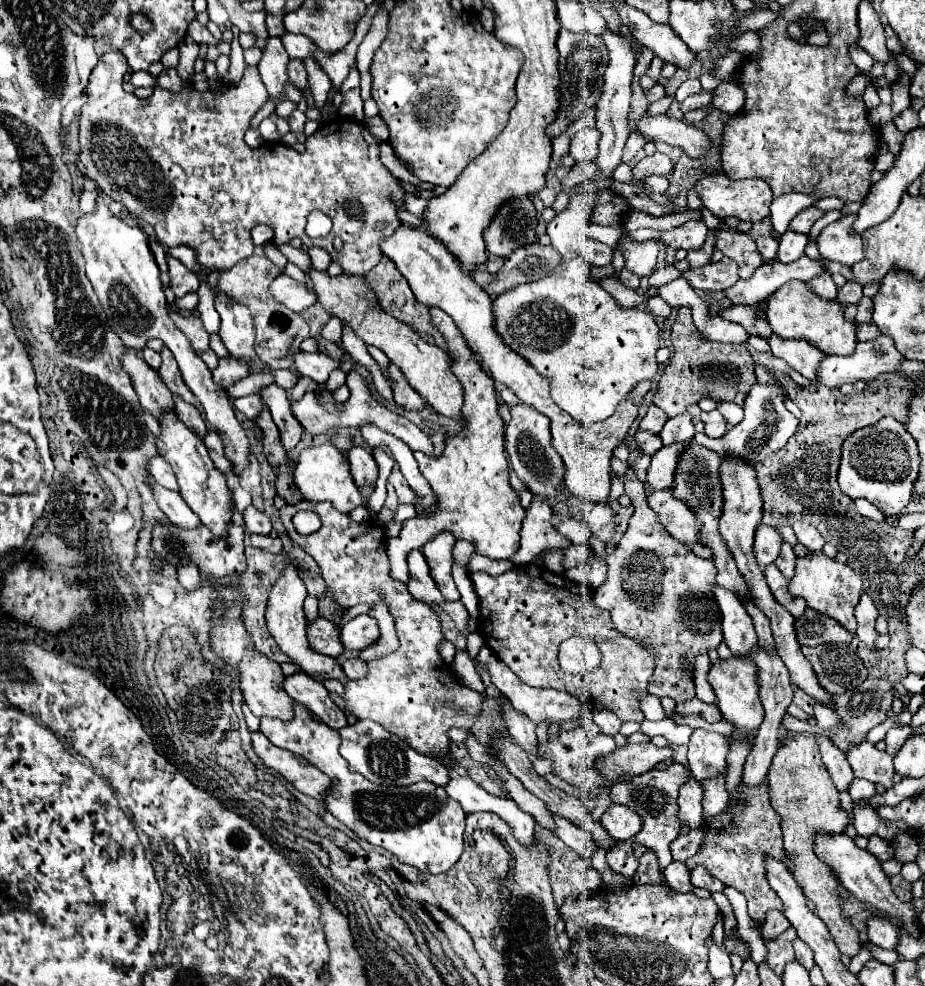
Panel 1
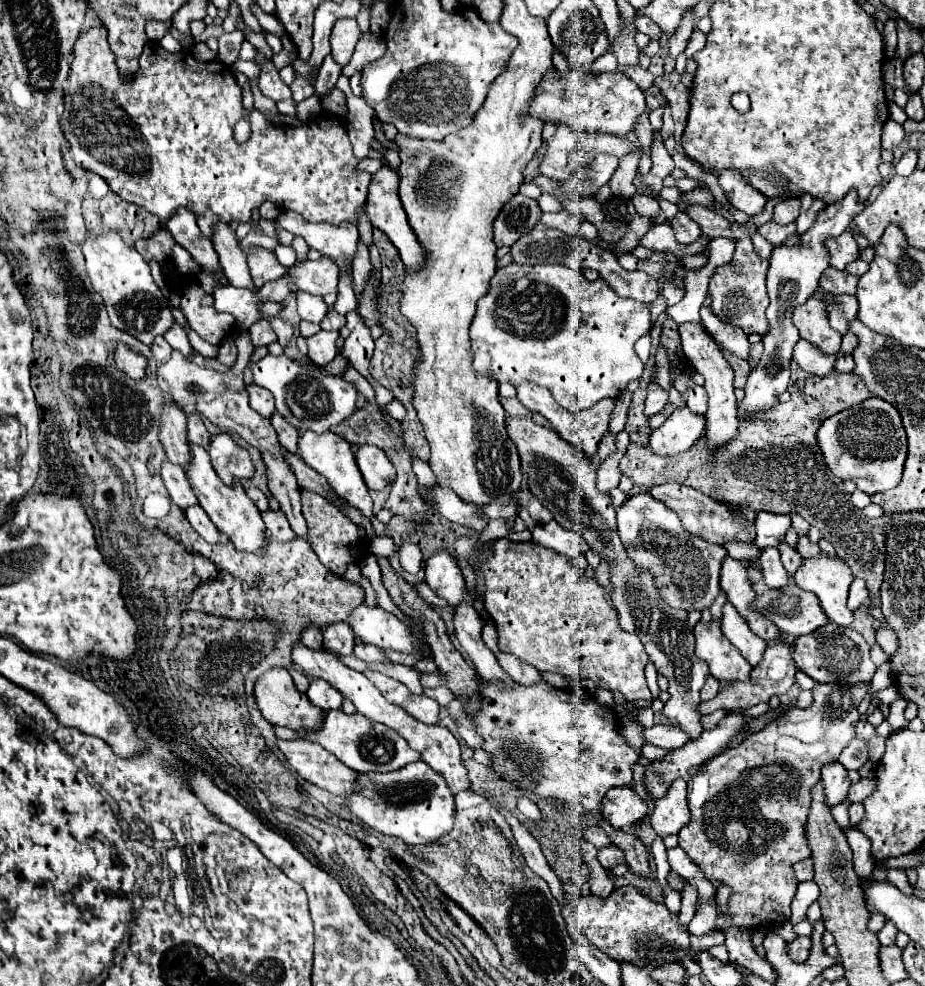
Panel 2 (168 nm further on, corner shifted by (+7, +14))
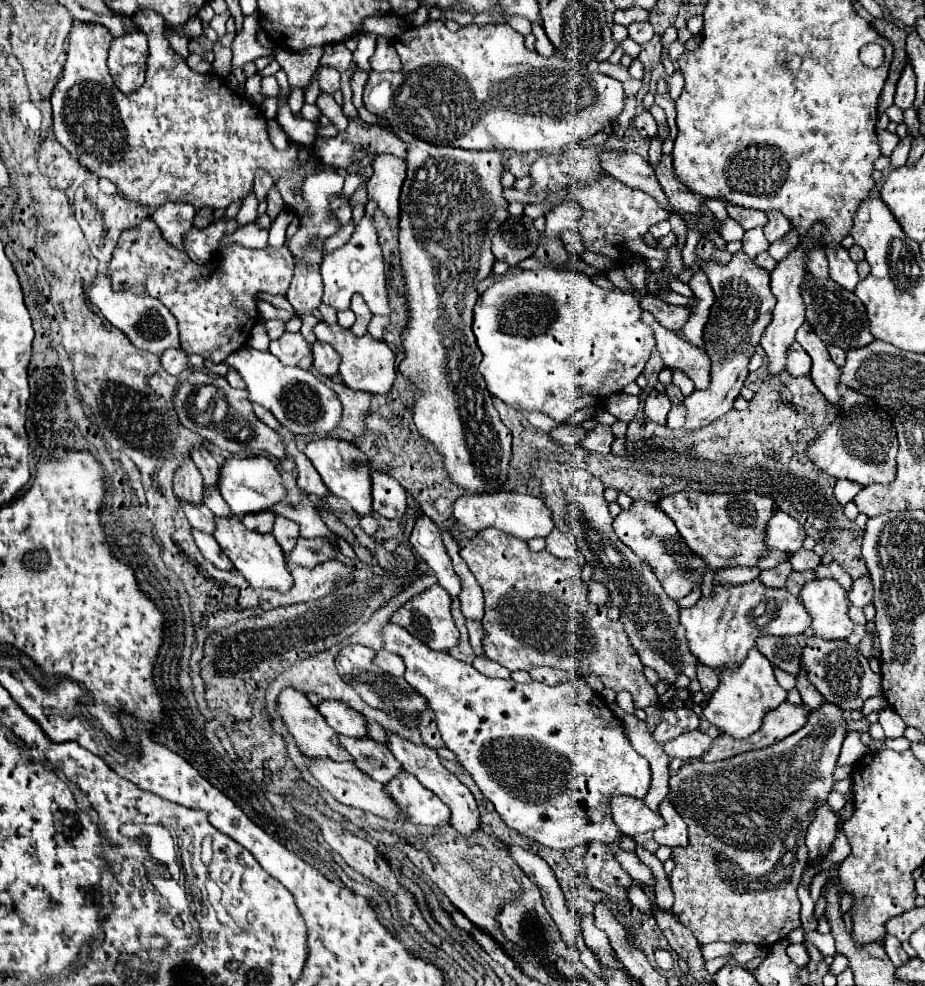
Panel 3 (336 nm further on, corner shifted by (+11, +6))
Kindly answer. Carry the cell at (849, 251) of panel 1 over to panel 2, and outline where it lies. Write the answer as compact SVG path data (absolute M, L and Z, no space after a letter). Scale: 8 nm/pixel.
M845 230L839 238L829 238L825 242L829 256L831 256L831 266L835 266L837 270L845 270L845 266L853 260L859 258L859 248L855 244L855 238L849 230Z

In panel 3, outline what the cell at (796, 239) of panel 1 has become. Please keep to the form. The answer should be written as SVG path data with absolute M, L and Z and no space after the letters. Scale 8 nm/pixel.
M753 228L753 230L747 230L745 236L743 236L743 252L751 258L755 258L759 252L765 252L769 250L769 242L763 234L763 228Z

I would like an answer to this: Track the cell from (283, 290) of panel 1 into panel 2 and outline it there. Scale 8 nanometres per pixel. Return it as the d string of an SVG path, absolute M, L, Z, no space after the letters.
M321 258L317 262L307 262L293 268L293 278L297 290L307 290L309 294L337 294L341 268L333 258Z

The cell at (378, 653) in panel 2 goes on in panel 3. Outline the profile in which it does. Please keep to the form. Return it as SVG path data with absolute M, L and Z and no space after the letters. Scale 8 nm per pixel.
M377 650L375 652L375 666L379 666L383 672L387 672L393 678L401 678L405 674L403 660L397 654L391 654L387 650Z

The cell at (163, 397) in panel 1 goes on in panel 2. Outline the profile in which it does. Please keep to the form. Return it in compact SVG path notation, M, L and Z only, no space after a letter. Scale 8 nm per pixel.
M177 406L165 408L159 438L167 450L167 460L171 464L179 464L183 468L191 464L191 450L187 444L189 442L187 440L187 416L183 414L181 408Z

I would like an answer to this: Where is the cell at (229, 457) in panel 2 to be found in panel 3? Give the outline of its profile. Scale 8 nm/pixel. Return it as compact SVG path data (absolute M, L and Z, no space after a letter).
M227 458L225 464L219 470L219 482L217 482L223 500L229 504L231 512L243 516L249 512L261 512L261 510L271 510L273 504L283 502L285 490L281 486L281 476L275 470L275 466L263 458Z

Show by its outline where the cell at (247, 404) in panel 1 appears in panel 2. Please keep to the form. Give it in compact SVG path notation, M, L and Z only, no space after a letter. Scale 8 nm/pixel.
M247 386L249 392L249 404L255 412L259 412L263 418L273 418L275 414L275 400L271 398L271 392L263 390L261 386Z

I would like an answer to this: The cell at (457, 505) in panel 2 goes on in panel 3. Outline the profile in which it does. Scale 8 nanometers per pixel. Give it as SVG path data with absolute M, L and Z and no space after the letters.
M503 492L503 494L481 494L481 496L471 496L465 494L453 502L453 518L465 528L465 530L485 530L489 526L495 526L499 530L505 530L509 534L515 534L523 540L531 540L535 536L549 536L553 528L551 512L543 504L541 498L533 498L529 494L519 494L519 492Z

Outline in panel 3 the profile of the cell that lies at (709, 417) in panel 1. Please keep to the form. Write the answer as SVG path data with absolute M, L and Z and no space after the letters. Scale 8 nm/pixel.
M673 370L673 372L675 372L675 374L673 374L673 384L679 386L679 390L681 390L683 396L689 396L689 394L695 390L691 378L689 378L687 374L683 374L681 370Z

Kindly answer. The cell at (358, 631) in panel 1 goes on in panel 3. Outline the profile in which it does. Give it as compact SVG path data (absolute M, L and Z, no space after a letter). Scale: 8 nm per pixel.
M387 624L383 626L383 648L387 652L393 652L393 654L399 654L407 666L405 670L405 680L409 686L413 686L421 696L427 698L429 706L433 708L435 712L435 720L437 720L437 728L441 732L441 738L445 742L445 746L457 754L461 766L473 776L475 784L479 786L479 790L483 792L483 796L487 800L493 802L495 810L499 812L499 816L505 820L505 824L513 830L517 830L519 834L525 834L533 840L537 840L539 844L543 846L549 846L549 848L555 848L555 850L569 850L573 846L581 846L581 844L591 844L591 842L605 842L605 844L611 844L617 840L619 836L619 828L615 826L613 818L611 818L611 810L609 810L609 800L613 796L619 796L619 794L629 794L629 796L639 796L643 798L649 790L649 782L651 782L651 770L649 770L649 764L643 756L639 756L629 738L625 736L625 728L623 724L619 722L619 718L611 712L611 708L603 702L603 698L599 694L595 694L583 680L581 680L581 674L575 674L569 682L561 682L557 686L547 686L547 684L541 684L541 682L531 682L531 684L519 684L515 680L497 680L497 678L487 678L483 676L481 672L477 672L471 664L465 664L461 660L455 660L453 656L449 656L447 652L435 652L431 650L427 644L419 642L415 636L411 636L407 630L403 630L401 626L395 626L395 624Z

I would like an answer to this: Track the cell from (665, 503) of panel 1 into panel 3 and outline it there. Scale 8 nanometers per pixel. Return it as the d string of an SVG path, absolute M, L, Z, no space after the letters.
M677 492L661 498L659 508L675 522L687 546L703 556L711 568L725 566L755 566L757 558L767 550L763 542L765 524L775 512L769 496L753 492L741 494L703 494L703 492Z

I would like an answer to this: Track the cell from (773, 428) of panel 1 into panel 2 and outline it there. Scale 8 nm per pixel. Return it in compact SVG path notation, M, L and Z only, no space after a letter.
M849 192L843 200L825 206L819 210L813 226L799 234L799 242L795 246L779 246L773 250L769 260L769 272L767 272L767 292L769 292L769 308L767 308L767 320L769 328L761 336L763 338L763 356L757 368L749 374L747 386L745 386L745 400L739 402L739 414L753 414L759 410L769 410L771 406L779 404L777 396L787 390L789 378L791 378L791 362L793 362L793 346L799 340L799 332L791 322L791 314L797 306L807 302L819 288L819 276L829 266L829 254L825 248L827 238L835 238L843 234L853 220L865 206L857 202L857 194Z

